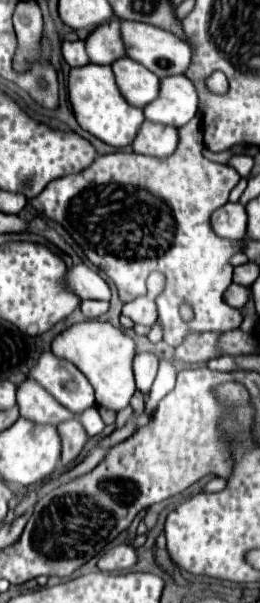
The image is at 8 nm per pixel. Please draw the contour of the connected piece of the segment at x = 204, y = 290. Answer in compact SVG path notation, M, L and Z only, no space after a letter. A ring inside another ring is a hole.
M198 117L188 121L178 129L178 147L168 157L150 157L140 153L110 153L96 157L96 163L76 175L68 175L52 181L38 197L28 203L44 213L48 219L62 225L70 237L82 247L84 255L94 263L100 271L104 271L118 289L120 301L128 303L140 295L146 295L146 277L150 271L162 271L166 275L166 289L158 295L158 323L164 333L164 341L172 347L184 339L186 331L212 331L224 333L230 329L238 329L242 323L242 315L238 309L224 303L222 295L232 283L232 265L228 259L240 251L244 241L218 239L210 227L210 215L216 207L228 203L228 193L240 181L240 175L228 167L208 161L202 155L202 123ZM188 303L194 311L194 319L186 325L180 319L180 305Z

